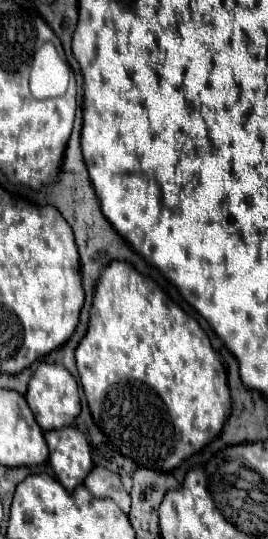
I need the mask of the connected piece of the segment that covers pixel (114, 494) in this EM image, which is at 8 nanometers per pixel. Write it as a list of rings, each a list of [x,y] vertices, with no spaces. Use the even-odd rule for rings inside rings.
[[[93,467],[93,471],[87,475],[85,487],[95,495],[95,497],[109,497],[113,499],[125,513],[129,513],[131,509],[131,497],[125,491],[121,479],[107,471],[105,467]]]

